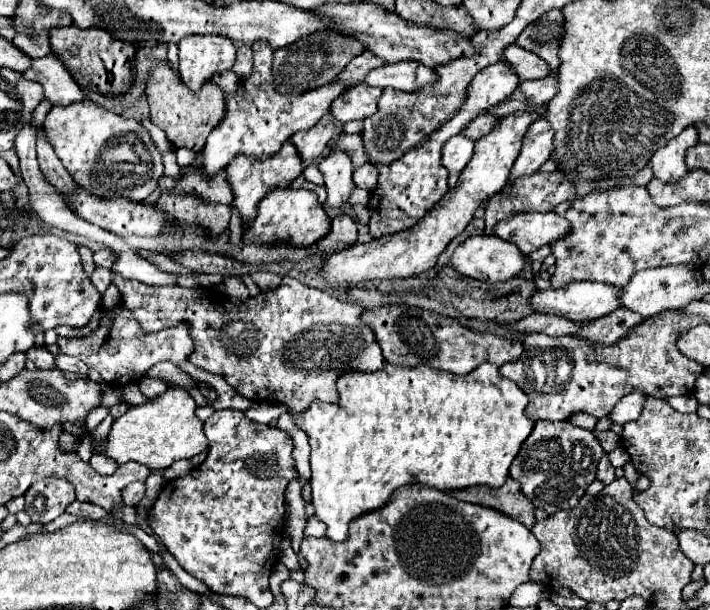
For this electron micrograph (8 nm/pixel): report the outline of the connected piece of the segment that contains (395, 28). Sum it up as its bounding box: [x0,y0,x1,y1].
[315,3,473,67]

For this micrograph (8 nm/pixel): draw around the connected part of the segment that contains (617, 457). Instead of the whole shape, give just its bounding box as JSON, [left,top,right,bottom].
[607,447,629,467]

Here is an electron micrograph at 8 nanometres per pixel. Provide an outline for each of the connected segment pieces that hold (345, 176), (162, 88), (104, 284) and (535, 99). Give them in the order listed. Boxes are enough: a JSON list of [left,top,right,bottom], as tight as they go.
[[319,151,355,209],[147,63,225,151],[91,267,111,295],[519,75,555,105]]

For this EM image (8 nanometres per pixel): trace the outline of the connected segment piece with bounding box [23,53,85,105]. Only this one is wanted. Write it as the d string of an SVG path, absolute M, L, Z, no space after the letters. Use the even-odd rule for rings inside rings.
M53 53L33 59L23 77L41 83L45 97L53 105L69 105L85 99L85 91L75 83L75 79L71 79L71 73L65 71L63 63Z

